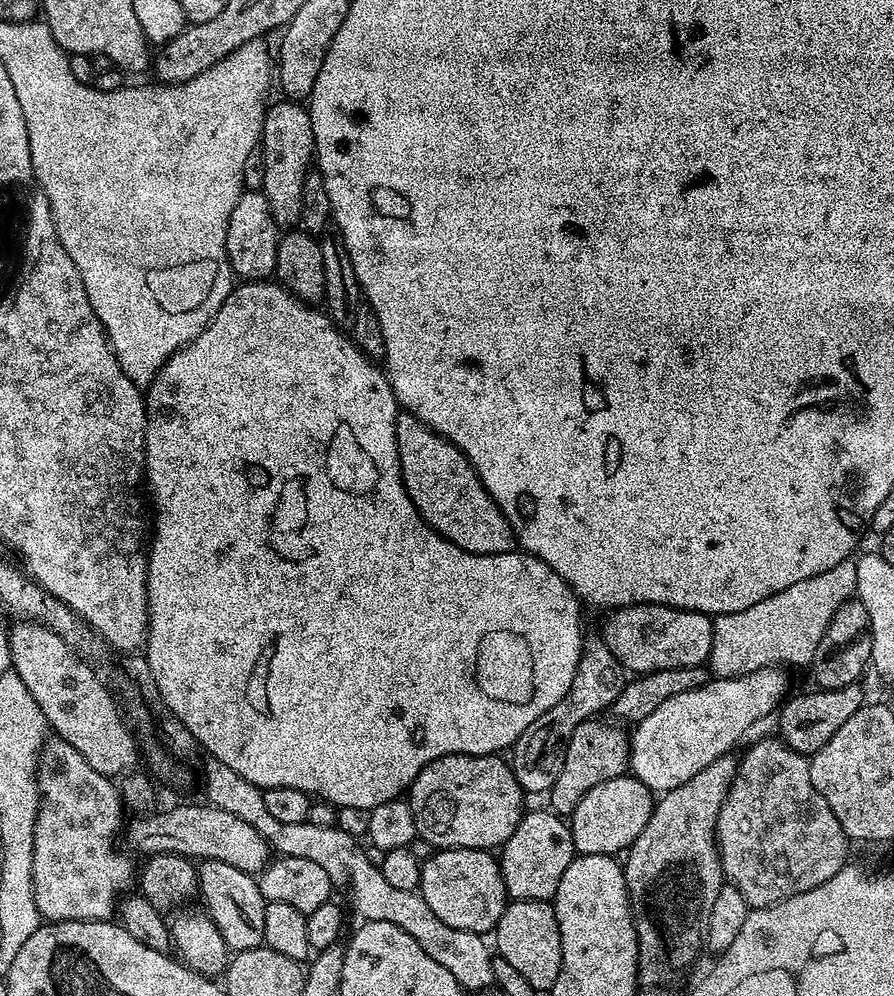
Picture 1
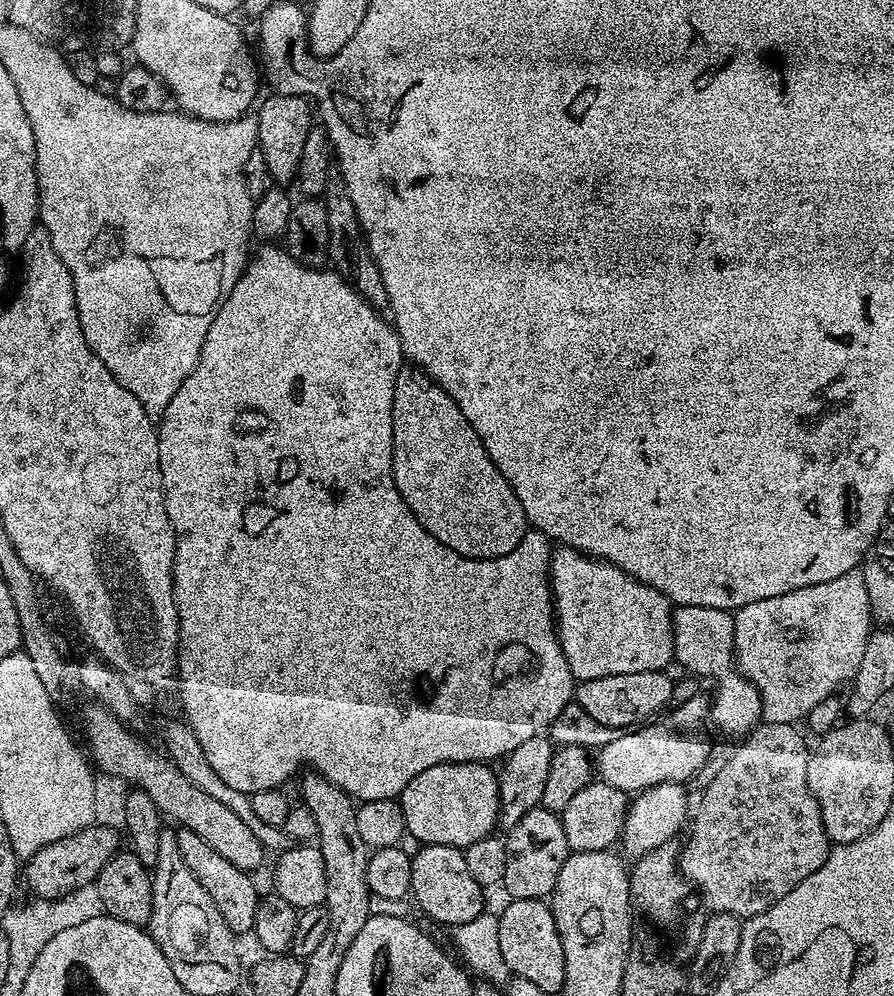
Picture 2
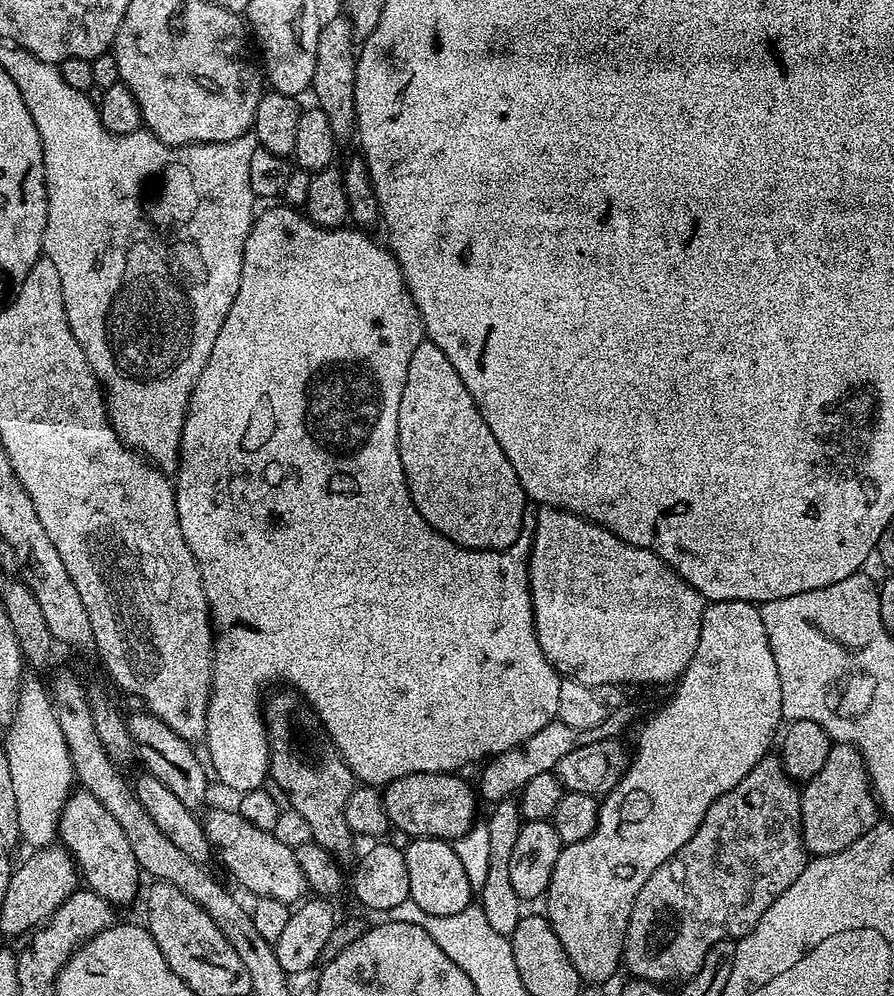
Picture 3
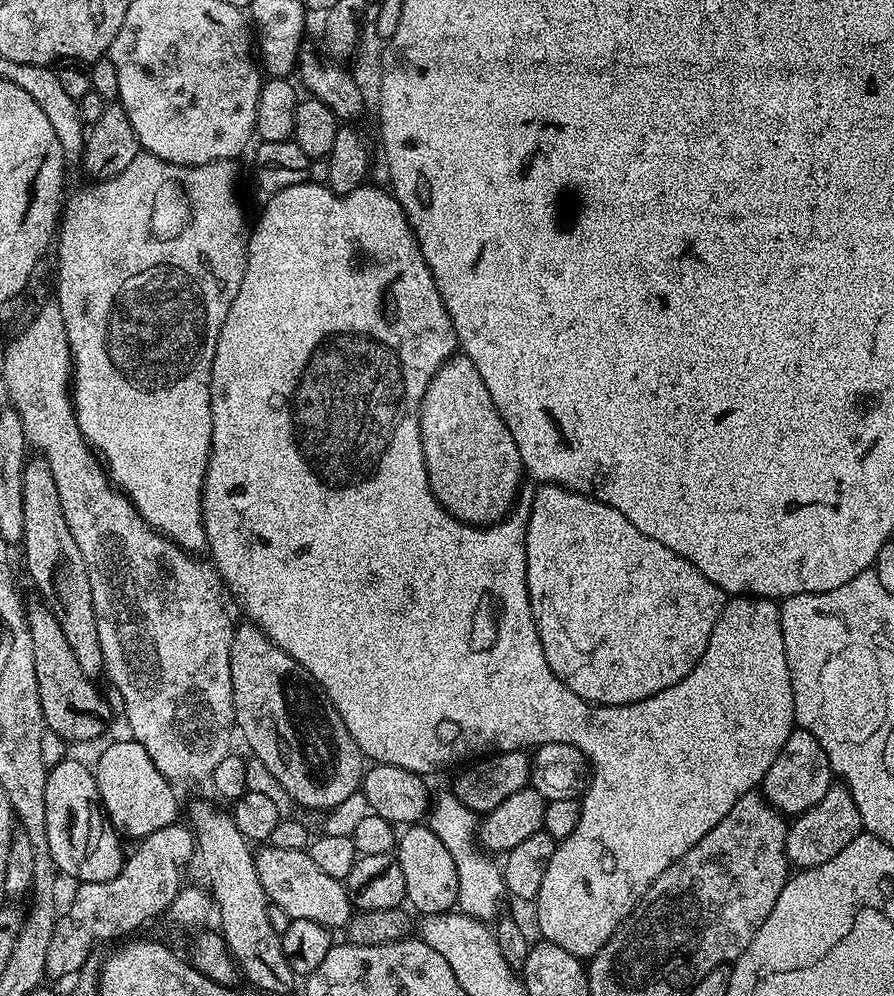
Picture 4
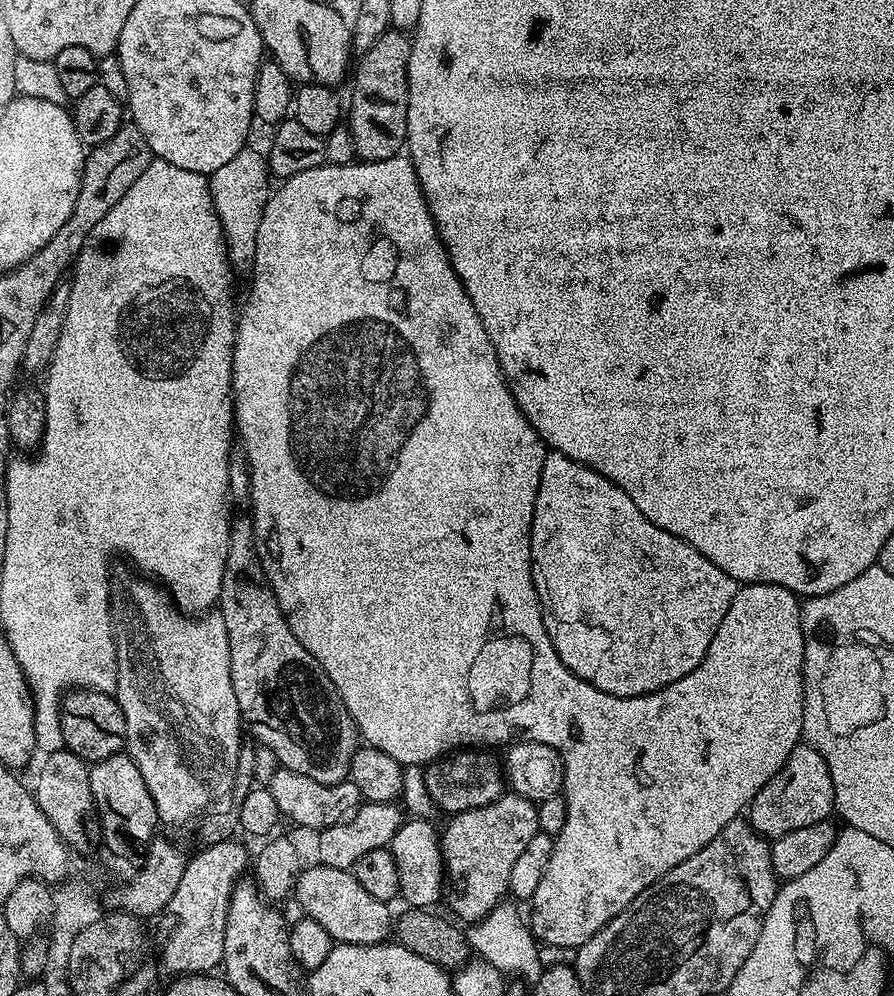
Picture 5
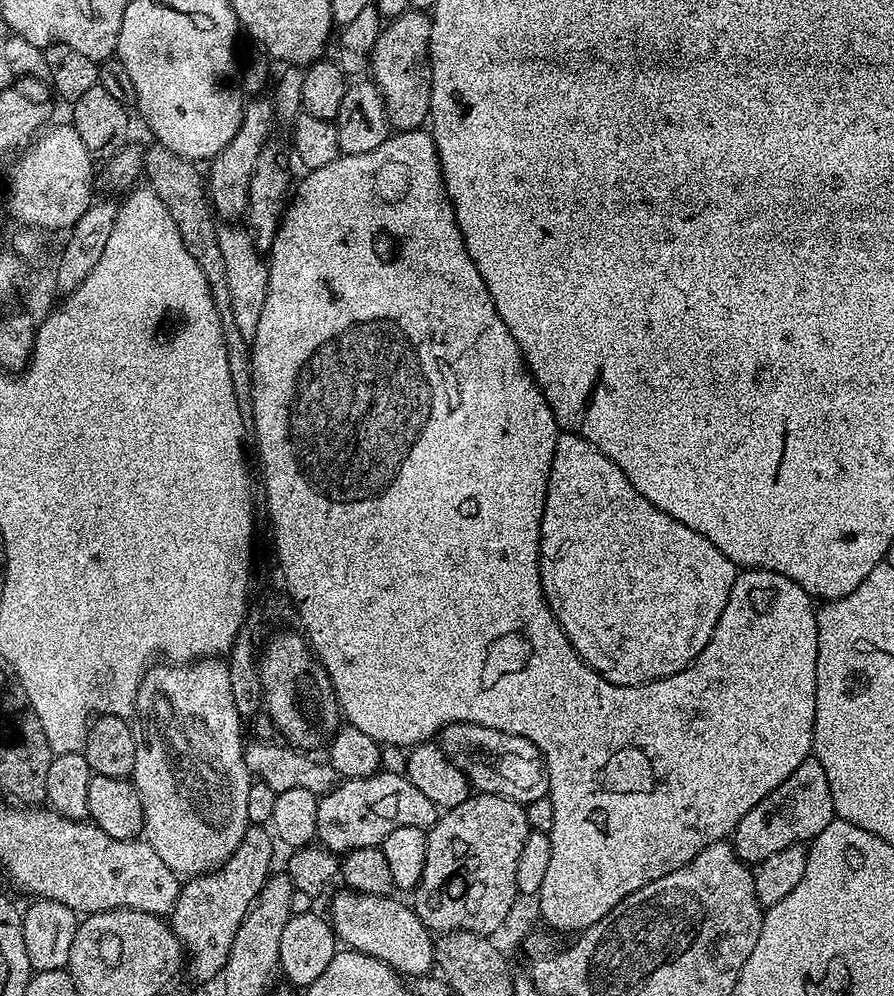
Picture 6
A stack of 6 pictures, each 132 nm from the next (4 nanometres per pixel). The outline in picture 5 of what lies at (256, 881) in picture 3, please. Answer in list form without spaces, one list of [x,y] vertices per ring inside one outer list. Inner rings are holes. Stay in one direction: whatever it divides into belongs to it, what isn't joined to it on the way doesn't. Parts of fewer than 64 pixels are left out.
[[[319,862],[313,868],[305,867],[296,879],[294,898],[302,906],[307,919],[318,922],[326,934],[330,934],[336,944],[383,944],[389,939],[394,928],[394,916],[388,913],[389,905],[362,890],[362,882],[347,868],[335,868]]]

